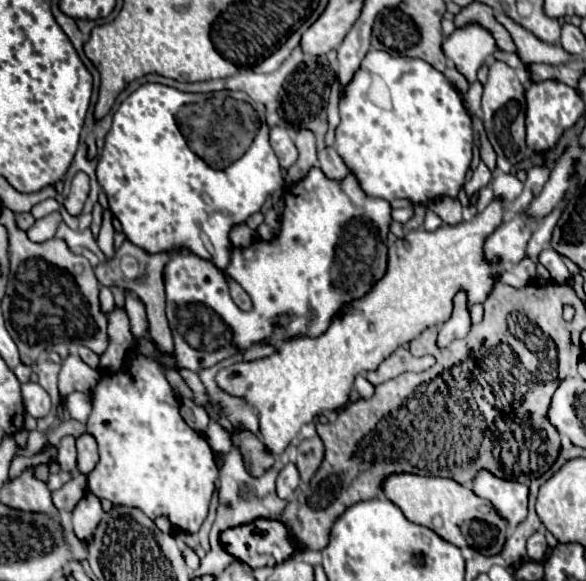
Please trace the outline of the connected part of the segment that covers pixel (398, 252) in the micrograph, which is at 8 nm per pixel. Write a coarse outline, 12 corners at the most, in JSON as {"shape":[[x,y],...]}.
{"shape":[[470,222],[410,230],[388,272],[318,338],[282,342],[216,384],[282,454],[348,404],[356,374],[492,290]]}

